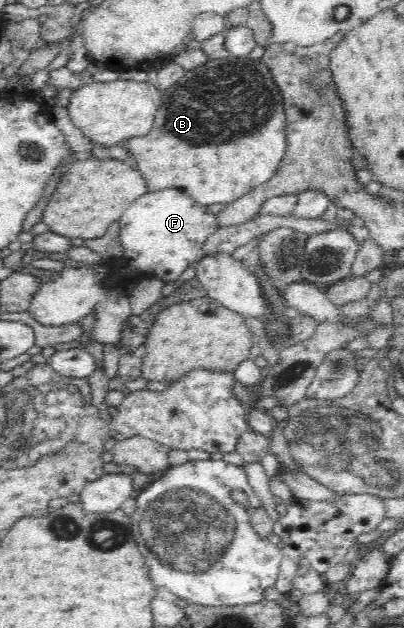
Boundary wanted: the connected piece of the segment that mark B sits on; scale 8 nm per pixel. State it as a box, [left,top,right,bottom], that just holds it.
[125,56,287,205]

